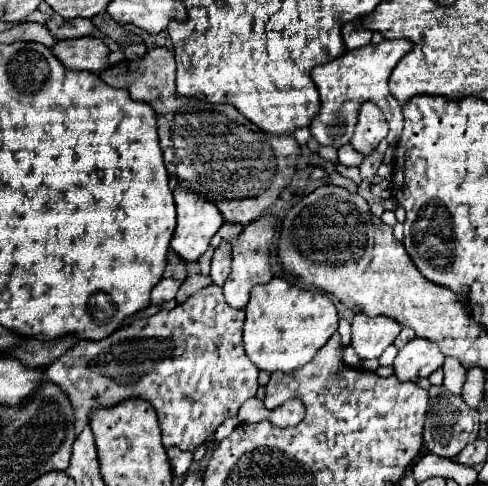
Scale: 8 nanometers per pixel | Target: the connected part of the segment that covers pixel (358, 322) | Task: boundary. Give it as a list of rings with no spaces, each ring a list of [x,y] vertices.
[[[355,314],[351,344],[359,358],[379,358],[395,342],[401,324],[389,316]]]

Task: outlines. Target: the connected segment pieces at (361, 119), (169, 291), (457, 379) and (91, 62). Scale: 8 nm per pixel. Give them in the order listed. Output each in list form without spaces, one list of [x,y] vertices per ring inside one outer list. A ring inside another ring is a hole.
[[[365,102],[365,106],[361,106],[359,116],[357,116],[357,126],[355,126],[355,134],[351,138],[351,146],[357,152],[371,154],[373,148],[385,136],[387,136],[385,116],[381,114],[381,110],[377,110],[377,106],[373,106],[373,102]]]
[[[163,278],[159,280],[159,284],[151,290],[151,304],[163,304],[175,298],[177,290],[179,290],[179,280],[175,278]]]
[[[445,358],[443,364],[443,372],[445,372],[445,388],[455,394],[455,396],[463,396],[463,384],[465,384],[465,368],[461,366],[461,362],[457,358]]]
[[[85,36],[75,40],[59,40],[51,50],[57,54],[63,66],[71,70],[89,70],[101,74],[109,68],[109,48],[99,38]]]

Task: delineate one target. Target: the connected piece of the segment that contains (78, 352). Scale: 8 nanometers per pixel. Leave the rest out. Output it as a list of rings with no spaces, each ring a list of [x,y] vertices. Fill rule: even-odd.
[[[211,284],[195,292],[187,302],[175,306],[173,310],[161,310],[155,316],[133,320],[103,340],[79,340],[75,348],[47,366],[43,376],[45,380],[57,382],[71,398],[77,434],[89,424],[89,412],[93,406],[113,406],[129,396],[139,396],[151,402],[157,412],[163,432],[163,446],[195,452],[215,434],[223,420],[237,416],[241,404],[253,398],[259,388],[259,370],[243,352],[243,322],[245,312],[231,308],[223,298],[223,290],[217,284]]]

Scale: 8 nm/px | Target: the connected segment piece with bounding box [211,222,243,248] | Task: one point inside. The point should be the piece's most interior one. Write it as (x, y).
(227, 232)

